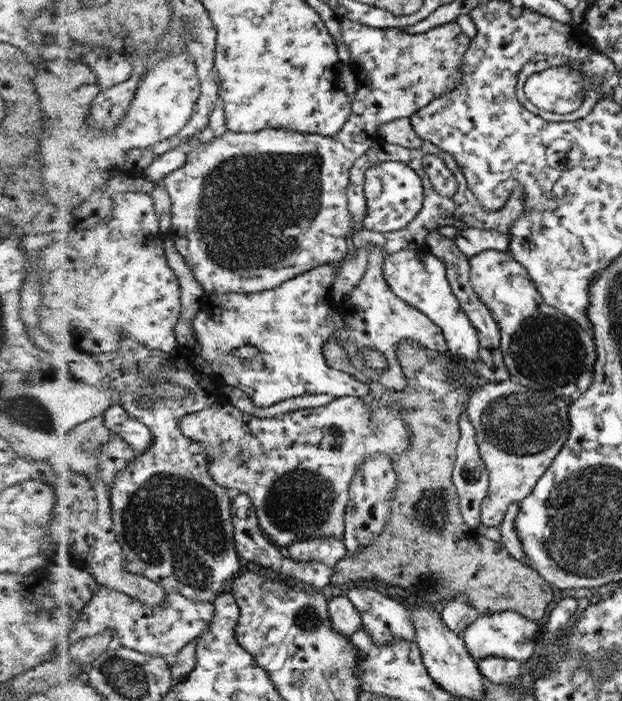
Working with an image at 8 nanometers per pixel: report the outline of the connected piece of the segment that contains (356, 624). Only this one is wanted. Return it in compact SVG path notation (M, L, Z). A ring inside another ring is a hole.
M334 592L334 598L330 599L329 617L332 620L333 629L346 636L354 634L362 626L358 609L341 592Z

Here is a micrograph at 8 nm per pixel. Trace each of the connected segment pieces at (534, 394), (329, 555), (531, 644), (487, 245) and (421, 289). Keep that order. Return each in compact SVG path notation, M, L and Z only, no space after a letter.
M490 381L474 389L467 402L467 408L469 419L477 430L478 450L489 471L489 492L481 504L481 522L486 526L498 527L504 522L505 512L510 504L532 494L538 479L545 474L567 442L571 429L568 403L562 397L542 390L533 390L522 384Z
M333 536L295 542L286 552L298 562L320 562L325 568L332 568L348 554L343 539L333 538Z
M505 610L495 612L486 616L479 616L462 634L461 638L465 641L470 656L474 660L482 660L487 656L500 656L510 660L525 661L534 652L536 642L542 639L540 625L536 620L528 620L520 612Z
M458 228L455 243L462 254L470 258L483 250L507 251L511 238L510 235L497 230Z
M417 249L400 250L386 255L383 264L386 264L385 279L390 280L389 287L394 288L394 292L398 292L398 296L402 296L401 299L406 300L408 305L420 309L434 325L441 328L445 334L448 352L455 352L466 360L476 361L480 358L480 334L461 308L457 296L454 296L444 261L426 249Z

